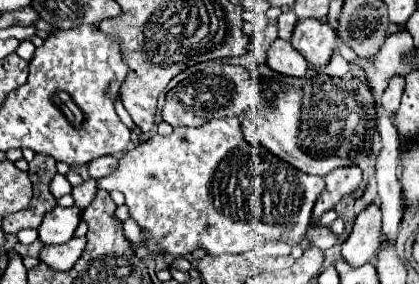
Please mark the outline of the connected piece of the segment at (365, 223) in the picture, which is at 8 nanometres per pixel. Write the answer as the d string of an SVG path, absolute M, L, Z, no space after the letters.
M369 204L357 216L349 238L341 244L343 260L353 268L367 264L377 254L379 236L381 236L381 208L377 204Z

